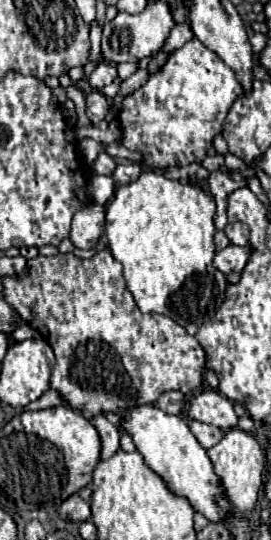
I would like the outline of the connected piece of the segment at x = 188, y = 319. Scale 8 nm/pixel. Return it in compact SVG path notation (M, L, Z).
M144 169L134 183L120 185L116 189L114 199L106 203L106 239L114 259L118 259L124 267L128 291L134 295L142 313L162 313L180 325L202 325L206 319L210 319L210 315L214 315L214 311L218 311L228 281L226 275L220 273L212 263L216 233L214 215L214 195L200 187L168 179L158 169Z

